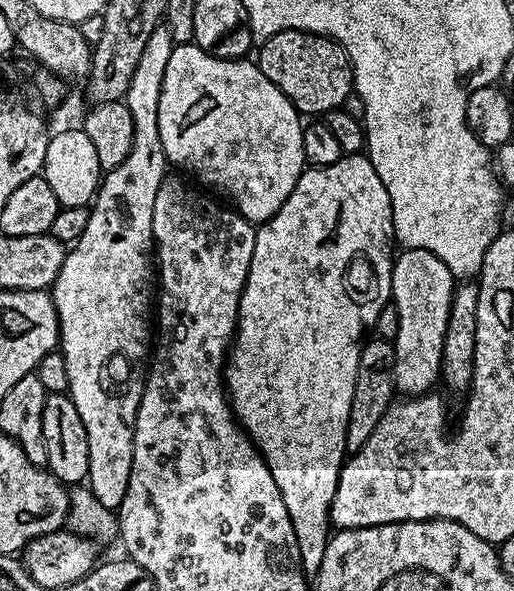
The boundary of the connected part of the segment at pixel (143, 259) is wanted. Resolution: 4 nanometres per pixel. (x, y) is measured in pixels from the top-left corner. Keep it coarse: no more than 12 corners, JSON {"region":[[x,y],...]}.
{"region":[[158,24],[108,171],[51,287],[87,485],[120,511],[155,326],[167,177]]}

